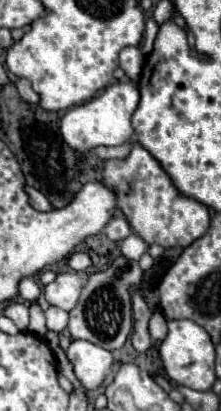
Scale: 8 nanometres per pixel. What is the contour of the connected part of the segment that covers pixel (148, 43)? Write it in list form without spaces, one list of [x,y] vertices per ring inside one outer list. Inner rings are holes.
[[[148,19],[146,21],[145,36],[142,44],[140,44],[141,52],[144,56],[147,56],[148,52],[152,51],[154,40],[157,36],[158,31],[159,25],[156,24],[153,19]]]

